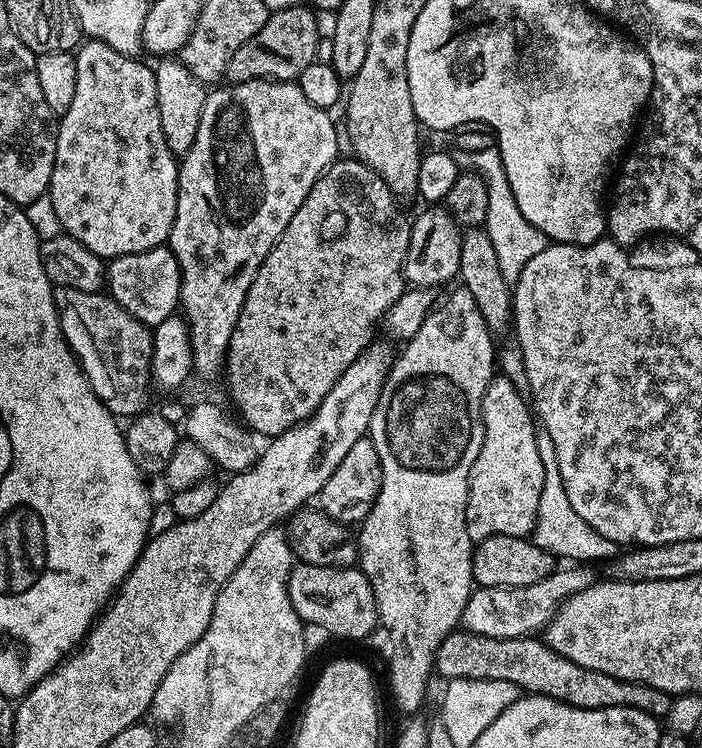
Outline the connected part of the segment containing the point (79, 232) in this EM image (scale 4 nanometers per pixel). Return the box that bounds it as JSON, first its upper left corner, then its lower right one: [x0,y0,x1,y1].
[47,39,178,258]

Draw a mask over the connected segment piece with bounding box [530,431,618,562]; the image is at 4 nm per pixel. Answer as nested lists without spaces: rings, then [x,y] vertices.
[[[541,431],[536,441],[538,442],[538,454],[544,463],[544,485],[542,486],[542,498],[538,502],[536,528],[532,531],[530,538],[535,544],[542,546],[542,550],[546,550],[550,555],[564,562],[609,561],[617,555],[618,545],[610,542],[610,538],[602,538],[598,530],[582,522],[582,518],[578,518],[578,513],[574,511],[574,506],[570,506],[570,498],[566,498],[562,470],[558,470],[558,458],[554,450],[554,442],[550,442],[550,434]]]

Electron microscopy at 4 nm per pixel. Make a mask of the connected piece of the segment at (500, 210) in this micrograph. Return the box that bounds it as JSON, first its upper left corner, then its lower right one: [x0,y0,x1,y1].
[458,147,550,286]

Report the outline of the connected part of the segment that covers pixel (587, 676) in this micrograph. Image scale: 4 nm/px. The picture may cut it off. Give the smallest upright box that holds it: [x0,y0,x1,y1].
[435,630,674,718]

